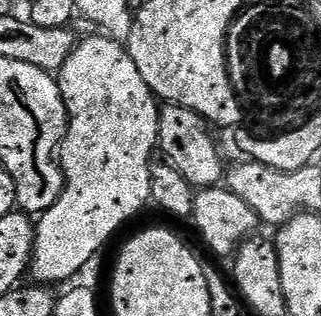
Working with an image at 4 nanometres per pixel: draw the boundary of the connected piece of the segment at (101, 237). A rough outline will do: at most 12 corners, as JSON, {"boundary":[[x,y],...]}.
{"boundary":[[115,38],[58,72],[64,190],[30,274],[74,277],[144,205],[161,107]]}

